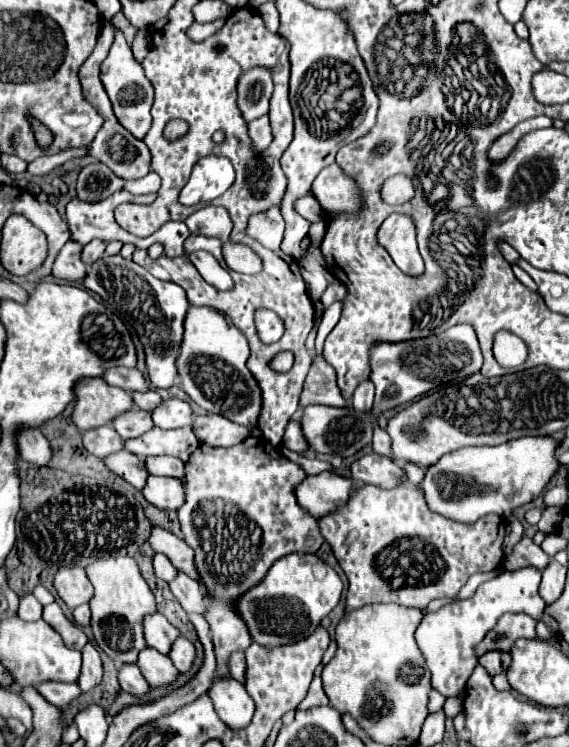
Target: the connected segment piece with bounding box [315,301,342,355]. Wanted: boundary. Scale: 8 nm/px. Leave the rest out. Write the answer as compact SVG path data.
M342 301L333 303L323 314L321 323L317 331L317 341L315 341L315 351L317 355L323 353L323 343L327 339L327 335L338 323L342 313Z

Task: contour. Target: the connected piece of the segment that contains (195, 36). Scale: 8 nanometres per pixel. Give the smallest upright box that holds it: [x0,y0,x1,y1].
[187,21,223,41]

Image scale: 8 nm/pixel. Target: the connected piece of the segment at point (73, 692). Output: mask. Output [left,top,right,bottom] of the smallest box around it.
[35,681,81,707]

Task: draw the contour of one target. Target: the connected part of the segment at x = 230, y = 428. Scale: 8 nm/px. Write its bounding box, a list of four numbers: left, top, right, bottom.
[193,415,251,447]

